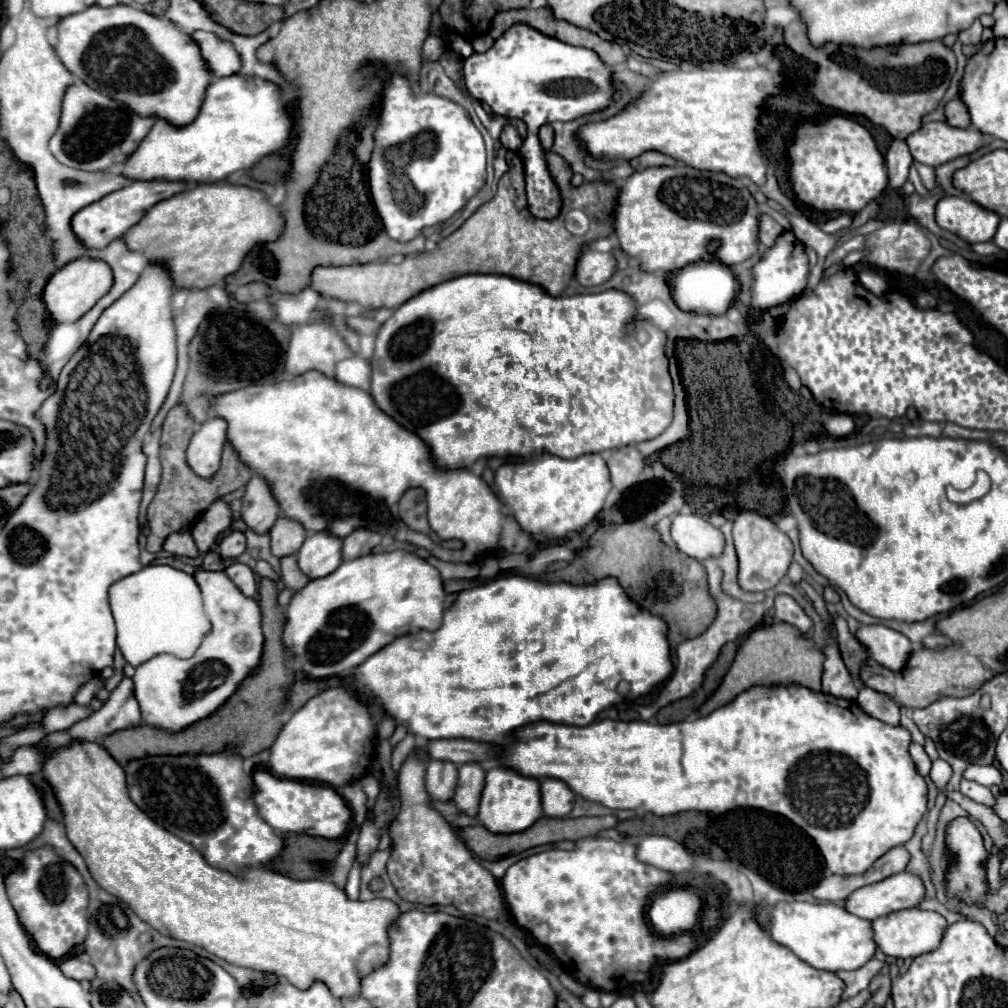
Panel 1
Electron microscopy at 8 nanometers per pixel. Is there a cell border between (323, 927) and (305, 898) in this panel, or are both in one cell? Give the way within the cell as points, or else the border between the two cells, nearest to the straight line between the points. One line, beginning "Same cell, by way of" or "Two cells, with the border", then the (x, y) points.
Same cell, by way of (316, 925)

